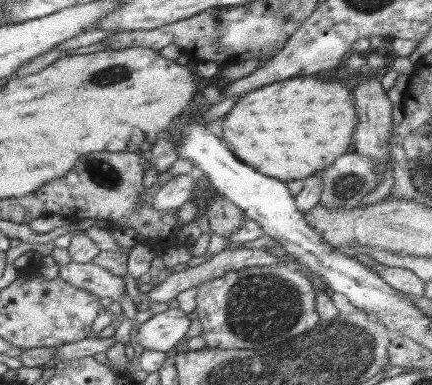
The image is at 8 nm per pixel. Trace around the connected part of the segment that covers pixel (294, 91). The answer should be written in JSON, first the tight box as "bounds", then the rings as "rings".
{"bounds":[222,77,357,181],"rings":[[[294,77],[264,85],[244,95],[226,117],[222,117],[222,141],[226,148],[246,165],[254,165],[260,173],[280,181],[313,177],[318,171],[330,167],[336,157],[348,151],[353,143],[357,113],[350,95],[350,89],[340,81],[322,81],[314,77]]]}

